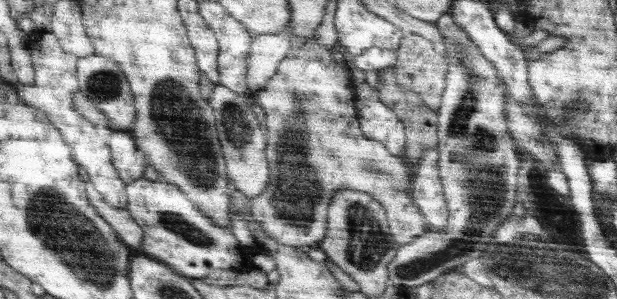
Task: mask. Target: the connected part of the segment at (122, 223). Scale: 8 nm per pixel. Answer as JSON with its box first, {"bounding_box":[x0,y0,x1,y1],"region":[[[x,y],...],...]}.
{"bounding_box":[87,181,143,247],"region":[[[93,181],[87,182],[87,189],[91,204],[95,205],[97,212],[111,223],[111,228],[119,235],[121,241],[127,243],[127,246],[140,247],[141,240],[143,240],[143,231],[141,231],[138,223],[135,223],[130,212],[126,208],[115,209],[115,207],[111,207],[111,203],[105,201]]]}

